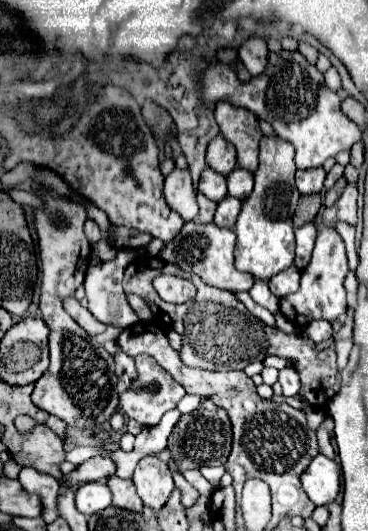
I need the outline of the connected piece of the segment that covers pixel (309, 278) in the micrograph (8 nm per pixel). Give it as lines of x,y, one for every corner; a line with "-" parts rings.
320,226
316,246
312,252
310,264
302,270
300,278
300,290
280,300
280,312
294,324
294,326
306,326
312,320
338,320
346,312
346,290
344,290
344,278
348,274
348,260
346,260
346,248
344,240
334,228

